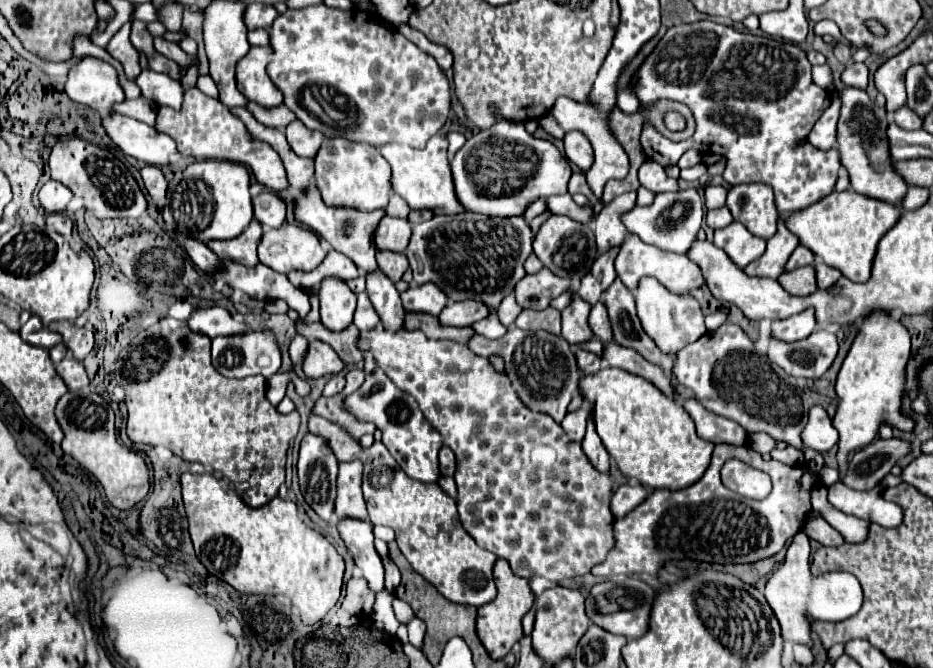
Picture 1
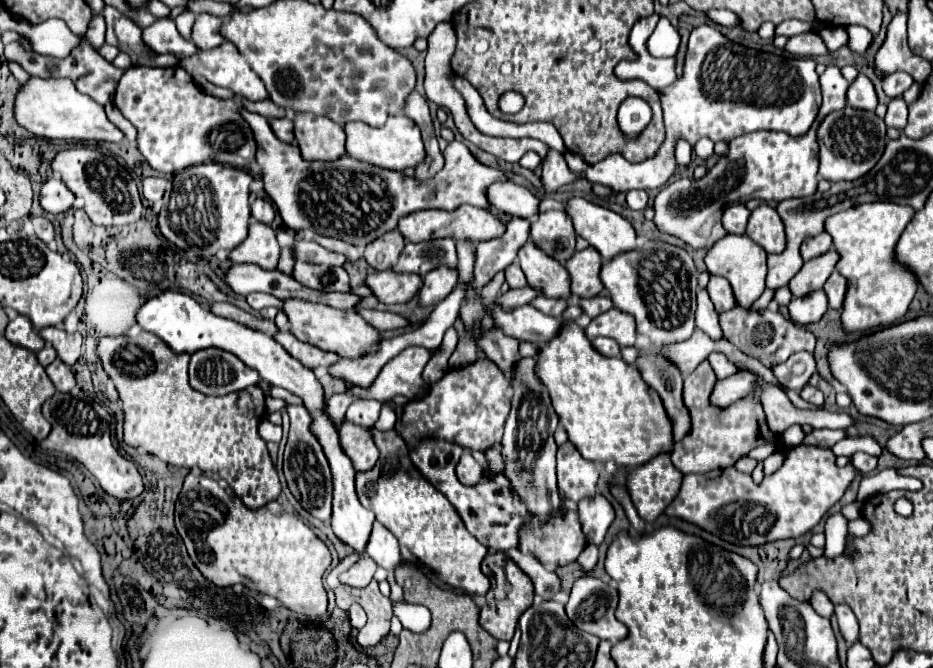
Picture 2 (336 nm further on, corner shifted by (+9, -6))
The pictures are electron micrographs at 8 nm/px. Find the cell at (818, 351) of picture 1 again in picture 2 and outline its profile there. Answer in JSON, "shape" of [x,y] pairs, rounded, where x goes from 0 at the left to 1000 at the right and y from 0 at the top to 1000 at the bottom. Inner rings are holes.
{"shape":[[[785,461],[780,467],[772,470],[772,488],[776,497],[776,506],[785,512],[791,524],[795,524],[800,533],[812,536],[819,548],[830,548],[840,539],[845,539],[851,527],[857,524],[872,524],[875,506],[870,497],[862,494],[860,488],[851,485],[849,479],[840,476],[834,464],[797,464],[797,461]]]}

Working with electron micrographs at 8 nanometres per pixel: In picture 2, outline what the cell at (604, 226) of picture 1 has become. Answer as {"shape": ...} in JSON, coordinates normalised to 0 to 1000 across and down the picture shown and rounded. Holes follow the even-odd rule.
{"shape":[[[635,368],[624,377],[617,377],[611,389],[607,389],[605,398],[613,419],[613,425],[611,425],[613,440],[617,440],[622,446],[637,446],[647,434],[647,428],[643,422],[645,386]]]}

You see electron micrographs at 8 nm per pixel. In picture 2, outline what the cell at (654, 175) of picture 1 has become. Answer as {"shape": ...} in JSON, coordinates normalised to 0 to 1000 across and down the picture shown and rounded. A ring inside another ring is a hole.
{"shape":[[[675,284],[671,290],[671,299],[673,299],[673,308],[677,314],[690,314],[692,302],[695,302],[695,290],[690,284]]]}

